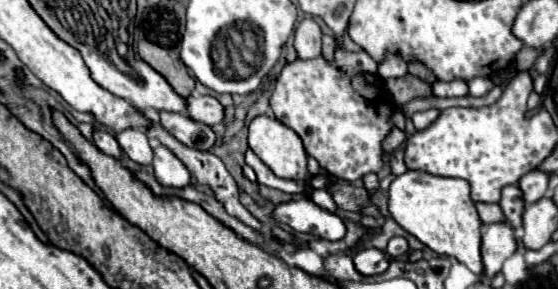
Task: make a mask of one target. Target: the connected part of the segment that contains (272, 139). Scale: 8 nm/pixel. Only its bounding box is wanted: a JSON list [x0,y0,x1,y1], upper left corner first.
[249,116,307,182]

